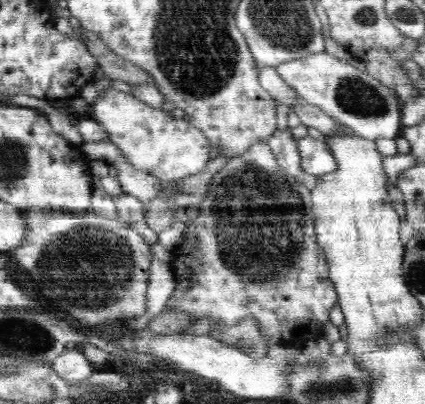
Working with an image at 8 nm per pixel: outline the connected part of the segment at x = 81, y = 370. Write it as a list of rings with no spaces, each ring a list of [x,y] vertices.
[[[81,348],[67,350],[51,365],[52,369],[69,384],[80,384],[93,374],[94,368],[87,360]]]

